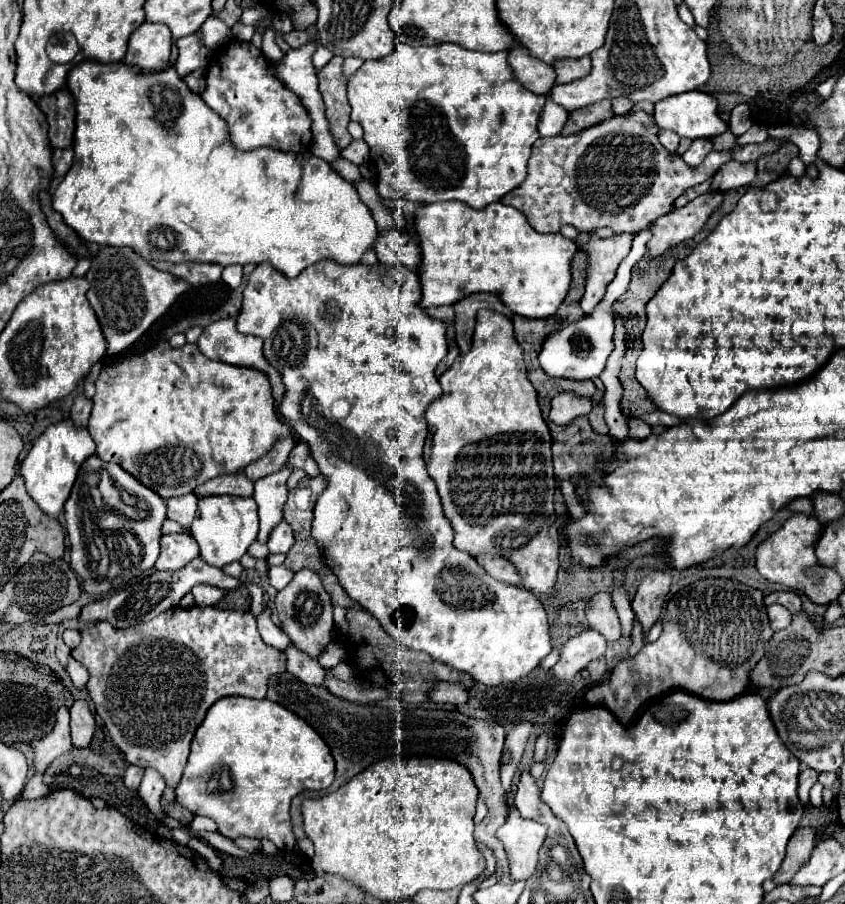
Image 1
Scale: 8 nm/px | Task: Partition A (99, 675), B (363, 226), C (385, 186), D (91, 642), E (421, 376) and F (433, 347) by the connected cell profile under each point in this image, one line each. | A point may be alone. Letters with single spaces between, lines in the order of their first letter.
A D
B
C
E F

